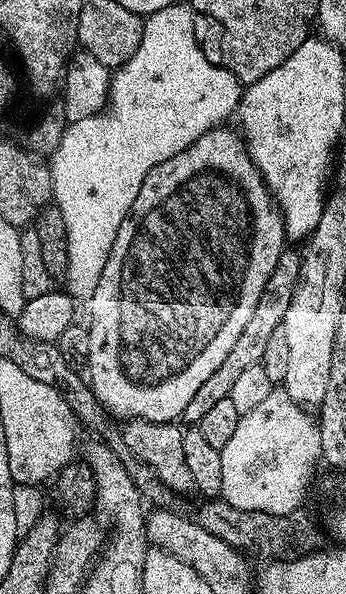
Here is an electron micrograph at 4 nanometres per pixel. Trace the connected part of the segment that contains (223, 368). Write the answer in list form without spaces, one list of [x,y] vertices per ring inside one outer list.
[[[285,250],[281,258],[277,258],[277,266],[273,266],[273,274],[269,274],[269,282],[265,282],[265,290],[261,290],[261,298],[257,298],[257,307],[253,309],[253,315],[249,318],[245,330],[237,337],[237,343],[233,345],[233,350],[229,350],[229,355],[225,357],[225,362],[201,382],[197,394],[193,394],[193,399],[189,401],[189,406],[185,406],[181,420],[184,425],[198,426],[201,418],[205,418],[205,413],[214,406],[216,402],[221,402],[221,398],[231,395],[233,382],[244,372],[248,366],[260,363],[265,354],[265,346],[269,343],[269,337],[273,330],[282,328],[285,310],[289,310],[289,302],[293,302],[293,290],[295,283],[299,281],[299,266],[301,263],[300,253],[297,251]]]

